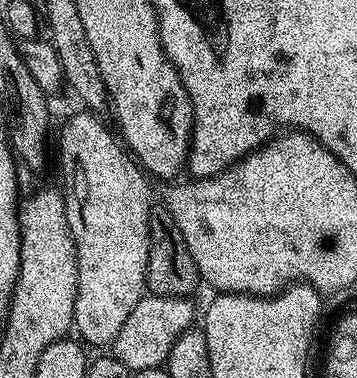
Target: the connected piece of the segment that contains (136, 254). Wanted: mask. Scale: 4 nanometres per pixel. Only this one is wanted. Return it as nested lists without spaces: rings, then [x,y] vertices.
[[[82,110],[76,116],[71,116],[63,124],[63,130],[59,136],[59,160],[63,163],[63,176],[67,179],[67,188],[65,187],[65,199],[67,201],[67,221],[71,227],[71,233],[75,239],[75,249],[77,250],[77,270],[79,277],[77,278],[77,302],[75,303],[75,322],[74,331],[77,333],[78,339],[84,345],[91,344],[107,344],[114,345],[117,334],[121,330],[121,326],[125,326],[125,322],[129,318],[129,314],[133,314],[133,306],[137,306],[137,302],[145,295],[147,287],[147,259],[149,258],[149,246],[151,239],[149,238],[149,221],[153,211],[153,203],[151,204],[151,188],[147,185],[149,176],[146,171],[133,159],[130,151],[121,143],[120,137],[116,135],[110,127],[106,128],[102,124],[98,115],[92,114],[90,111]]]

